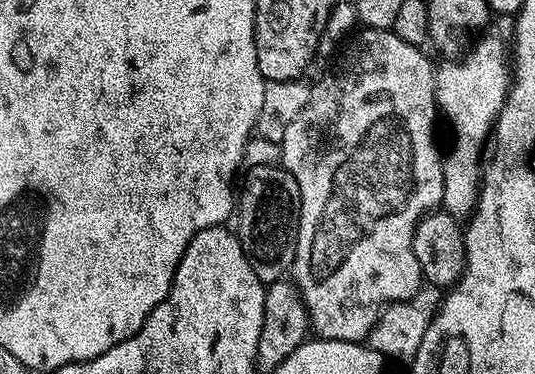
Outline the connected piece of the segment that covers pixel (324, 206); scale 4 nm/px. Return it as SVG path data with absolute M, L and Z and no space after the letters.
M362 28L360 32L352 38L354 41L350 43L349 50L342 55L337 70L327 74L326 77L319 78L315 83L312 82L307 107L303 107L303 111L299 111L295 119L291 119L291 127L287 127L283 139L279 142L279 149L281 149L279 161L293 177L301 210L297 258L293 261L291 280L305 300L305 309L309 312L309 324L318 338L326 341L358 343L368 338L369 332L373 330L373 324L377 322L381 310L386 305L395 301L410 301L422 289L423 278L419 259L415 259L413 236L422 217L434 212L441 205L445 182L443 153L442 150L437 150L437 141L433 138L433 124L439 121L437 99L434 93L434 63L425 58L424 48L403 43L403 39L399 39L392 29Z

